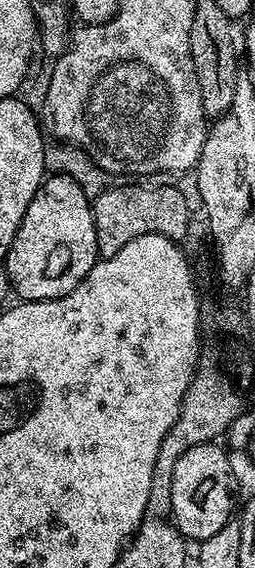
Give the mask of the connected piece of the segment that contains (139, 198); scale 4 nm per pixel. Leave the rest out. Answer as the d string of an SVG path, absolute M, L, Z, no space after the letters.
M130 181L127 187L107 186L106 190L93 196L94 224L96 225L96 245L101 258L107 259L128 241L145 235L163 235L175 241L182 238L190 231L192 213L188 204L184 202L184 193L178 191L177 186L170 187L145 187L145 182Z

